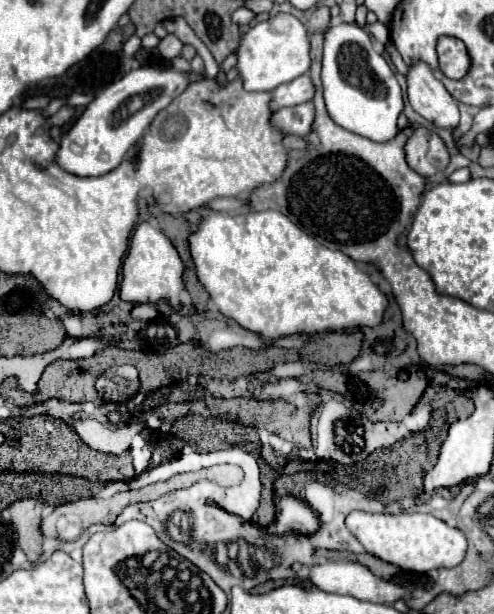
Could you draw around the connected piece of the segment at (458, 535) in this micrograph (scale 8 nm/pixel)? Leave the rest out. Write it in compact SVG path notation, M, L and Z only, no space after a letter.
M434 494L431 500L416 505L409 513L402 512L396 515L374 515L364 511L352 511L346 517L346 525L368 553L404 571L426 573L442 567L446 569L456 567L458 563L462 563L466 553L466 537L460 529L454 529L442 519L436 519L436 513L441 517L444 513L444 499L446 498Z

